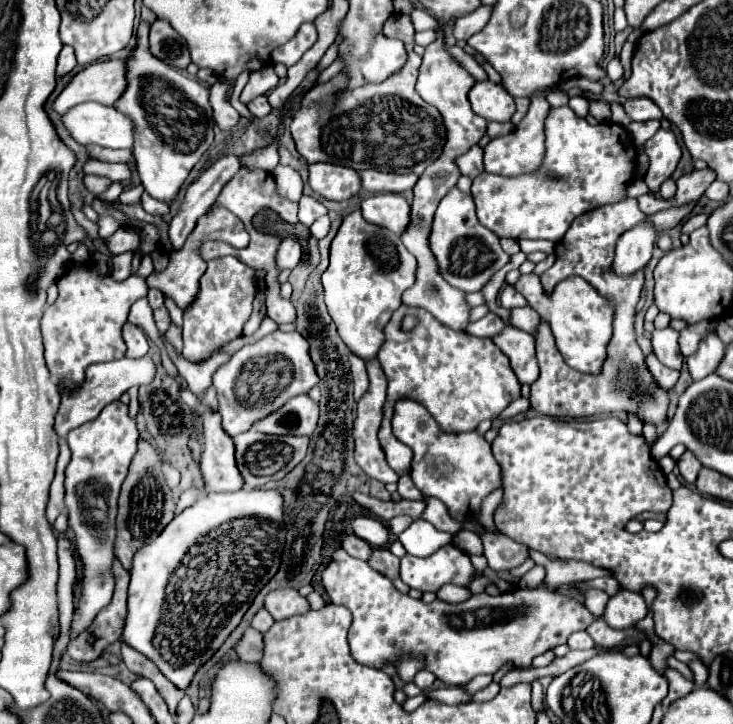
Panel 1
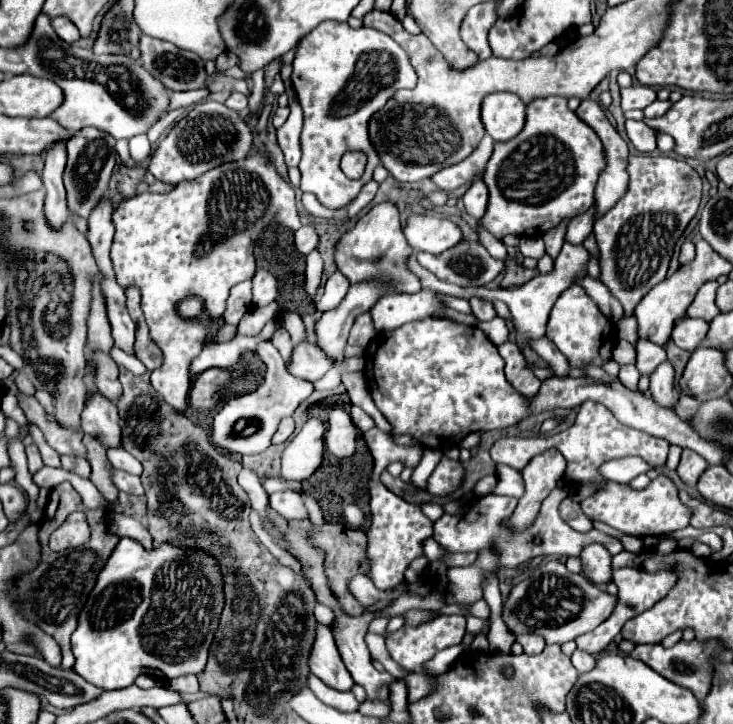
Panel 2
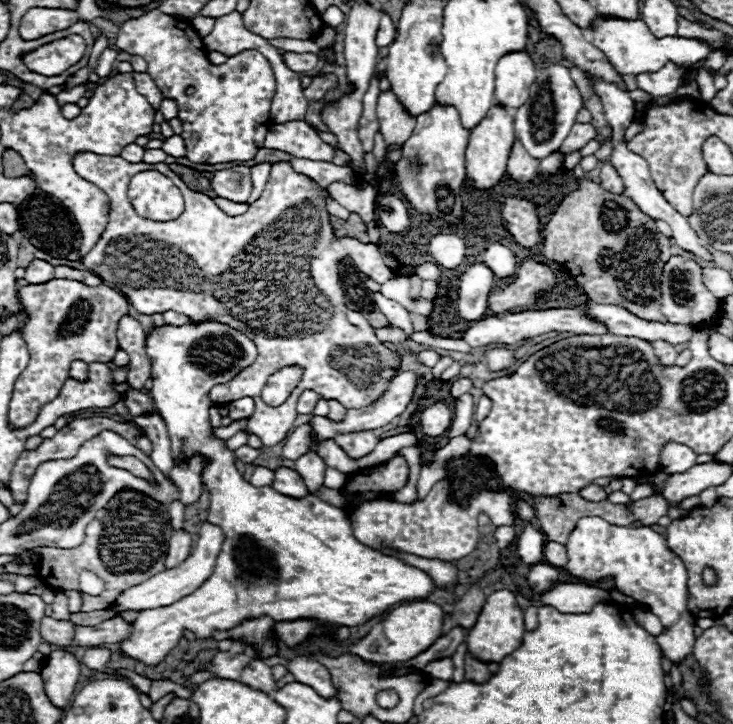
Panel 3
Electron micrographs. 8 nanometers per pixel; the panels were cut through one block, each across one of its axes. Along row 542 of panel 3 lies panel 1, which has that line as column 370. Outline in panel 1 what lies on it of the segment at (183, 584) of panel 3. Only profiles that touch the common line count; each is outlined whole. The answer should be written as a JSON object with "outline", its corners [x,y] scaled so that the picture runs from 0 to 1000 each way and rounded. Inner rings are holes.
{"outline":[[[513,268],[494,276],[494,296],[508,309],[548,320],[559,307],[559,282],[546,268]]]}

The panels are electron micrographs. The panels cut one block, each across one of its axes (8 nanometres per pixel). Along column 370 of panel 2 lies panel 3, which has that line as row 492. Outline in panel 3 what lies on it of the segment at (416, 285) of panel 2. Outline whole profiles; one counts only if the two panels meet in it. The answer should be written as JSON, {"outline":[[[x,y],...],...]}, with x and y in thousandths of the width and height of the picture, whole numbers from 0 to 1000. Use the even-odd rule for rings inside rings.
{"outline":[[[276,445],[270,450],[221,450],[213,453],[213,459],[207,459],[199,470],[199,486],[205,492],[210,525],[205,547],[210,550],[210,558],[229,588],[235,633],[240,641],[265,630],[267,624],[286,633],[286,641],[276,649],[278,674],[286,680],[284,718],[306,727],[306,751],[295,771],[289,796],[270,815],[232,837],[188,845],[177,881],[164,887],[164,898],[175,909],[183,909],[199,920],[216,920],[243,890],[243,881],[251,870],[262,870],[270,881],[281,884],[289,881],[292,870],[317,870],[333,856],[355,851],[368,851],[371,856],[434,854],[469,865],[497,865],[508,854],[524,851],[538,834],[551,829],[562,831],[568,826],[581,829],[592,818],[592,807],[578,787],[570,787],[540,768],[527,768],[488,751],[469,704],[450,699],[434,688],[396,688],[377,680],[371,671],[349,674],[330,660],[319,644],[319,624],[308,619],[308,608],[292,605],[289,599],[289,586],[284,577],[284,544],[289,533],[311,528],[319,517],[325,517],[325,511],[333,511],[349,497],[352,486],[341,467],[325,456],[314,456],[314,450],[300,450],[297,445]]]}

